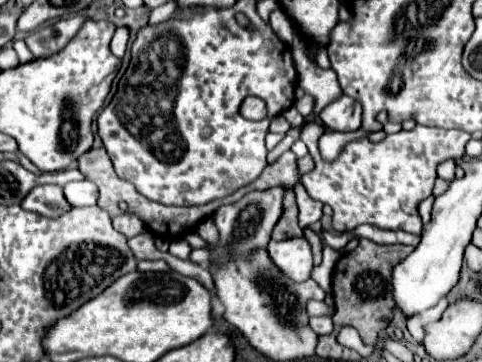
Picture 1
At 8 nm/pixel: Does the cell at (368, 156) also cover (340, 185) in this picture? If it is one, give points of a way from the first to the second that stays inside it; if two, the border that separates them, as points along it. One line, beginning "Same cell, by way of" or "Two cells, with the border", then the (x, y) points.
Same cell, by way of (353, 173)

